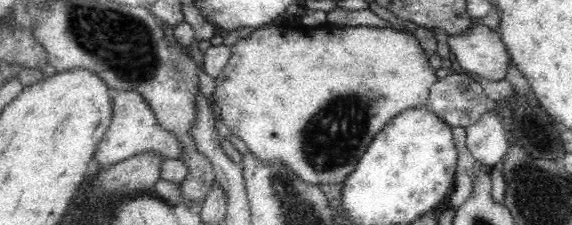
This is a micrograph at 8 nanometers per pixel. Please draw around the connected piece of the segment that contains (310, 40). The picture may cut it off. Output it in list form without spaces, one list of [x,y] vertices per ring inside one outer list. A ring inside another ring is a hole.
[[[275,22],[262,29],[257,29],[247,37],[238,40],[230,47],[229,51],[231,51],[231,56],[229,56],[229,60],[223,67],[221,74],[215,79],[215,104],[218,106],[219,118],[223,119],[223,123],[225,123],[231,134],[245,143],[245,147],[247,147],[251,155],[263,161],[265,165],[283,163],[287,169],[295,173],[299,180],[305,184],[310,184],[310,186],[343,183],[348,178],[348,174],[353,172],[355,164],[359,162],[359,158],[363,156],[373,137],[377,136],[377,133],[382,128],[385,128],[388,121],[405,109],[425,107],[430,86],[437,82],[435,71],[429,66],[427,55],[421,49],[419,41],[406,33],[396,32],[388,27],[335,27],[327,22],[317,28],[309,28]]]

